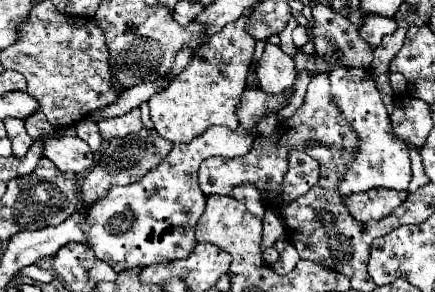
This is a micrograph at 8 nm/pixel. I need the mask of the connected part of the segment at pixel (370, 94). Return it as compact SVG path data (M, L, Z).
M335 68L329 72L329 80L331 80L333 102L337 104L343 118L351 124L353 132L359 138L355 158L337 184L339 194L349 196L373 188L389 188L397 192L407 190L412 178L409 150L407 144L401 142L391 130L389 114L375 86L373 74L361 68Z

